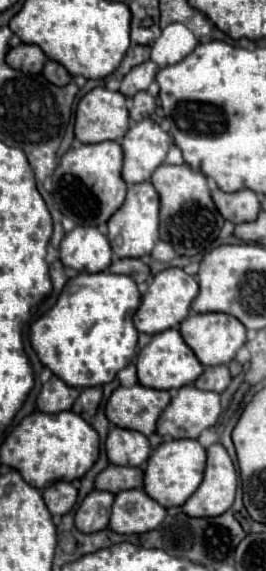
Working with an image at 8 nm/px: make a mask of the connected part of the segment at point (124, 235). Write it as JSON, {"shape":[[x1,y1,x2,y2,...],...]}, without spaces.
{"shape":[[151,182,129,186,123,206,109,218,107,226,109,226,107,238,111,242,111,250,115,252,115,256,141,258,149,254,159,240,159,230,157,230,159,228,159,196,155,188,151,186]]}

